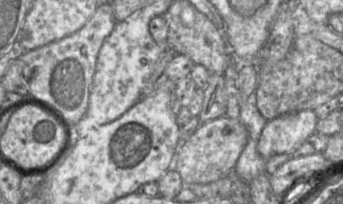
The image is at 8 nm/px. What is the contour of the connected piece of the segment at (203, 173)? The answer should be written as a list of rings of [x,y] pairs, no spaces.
[[[225,116],[200,124],[196,131],[185,141],[181,142],[171,169],[175,169],[185,185],[208,184],[215,182],[231,173],[238,158],[248,142],[248,131],[238,119]]]

